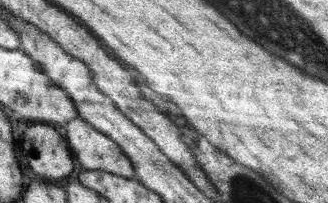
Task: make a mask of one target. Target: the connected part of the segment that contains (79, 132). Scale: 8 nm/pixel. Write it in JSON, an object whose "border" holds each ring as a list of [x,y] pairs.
{"border":[[[79,116],[63,126],[63,129],[67,133],[71,150],[75,151],[83,168],[104,170],[135,179],[133,163],[114,139],[100,130],[95,130],[95,127]]]}

